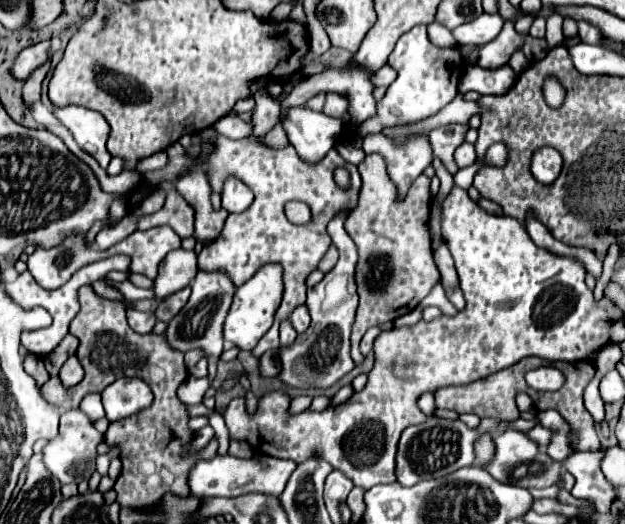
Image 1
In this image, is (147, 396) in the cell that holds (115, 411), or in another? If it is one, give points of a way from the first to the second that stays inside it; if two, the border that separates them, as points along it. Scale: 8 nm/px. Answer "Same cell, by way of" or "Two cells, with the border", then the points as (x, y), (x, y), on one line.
Same cell, by way of (135, 400)

